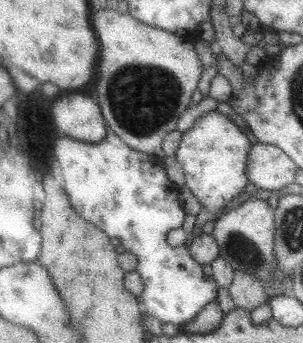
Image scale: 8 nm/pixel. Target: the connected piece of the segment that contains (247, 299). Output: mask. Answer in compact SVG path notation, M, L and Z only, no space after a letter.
M235 270L233 282L229 284L228 290L236 308L243 310L255 310L257 306L269 300L264 283L249 272Z

